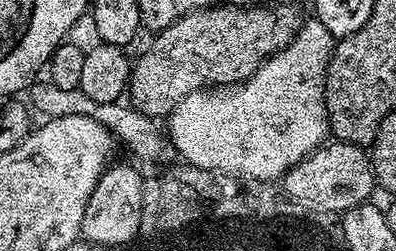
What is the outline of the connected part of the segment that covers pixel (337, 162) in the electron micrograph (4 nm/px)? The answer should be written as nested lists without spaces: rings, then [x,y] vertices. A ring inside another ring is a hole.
[[[332,140],[306,155],[298,165],[290,167],[282,176],[282,182],[285,195],[307,196],[314,204],[324,205],[327,211],[343,212],[349,206],[373,197],[376,177],[372,175],[372,159],[365,147]]]

